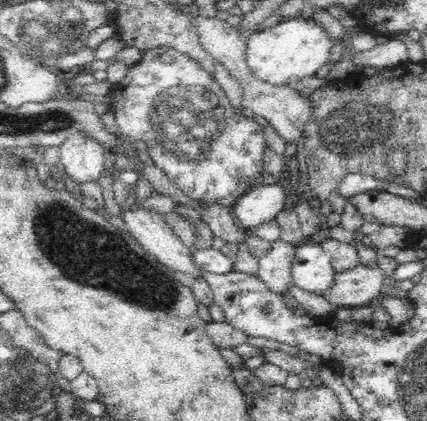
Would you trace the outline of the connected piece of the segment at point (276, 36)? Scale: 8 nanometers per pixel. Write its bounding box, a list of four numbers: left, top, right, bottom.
[246,17,335,84]

